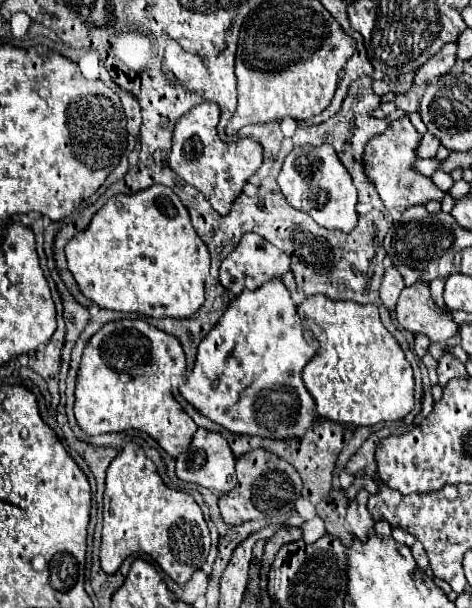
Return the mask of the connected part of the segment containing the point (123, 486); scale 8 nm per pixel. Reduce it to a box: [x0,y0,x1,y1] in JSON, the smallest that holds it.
[101,443,211,585]

